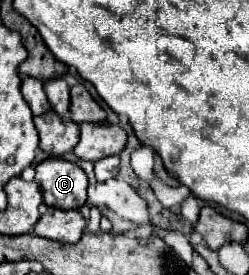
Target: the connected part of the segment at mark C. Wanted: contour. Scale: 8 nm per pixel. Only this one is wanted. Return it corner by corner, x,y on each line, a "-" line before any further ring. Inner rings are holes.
46,158
36,166
36,182
44,194
44,204
74,210
86,202
88,178
84,170
62,158

